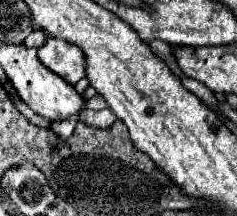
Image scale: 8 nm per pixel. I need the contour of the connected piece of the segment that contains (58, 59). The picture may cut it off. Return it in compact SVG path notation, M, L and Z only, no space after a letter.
M48 38L38 48L38 58L46 68L62 76L68 84L76 84L80 78L84 78L84 54L78 46L66 40Z

